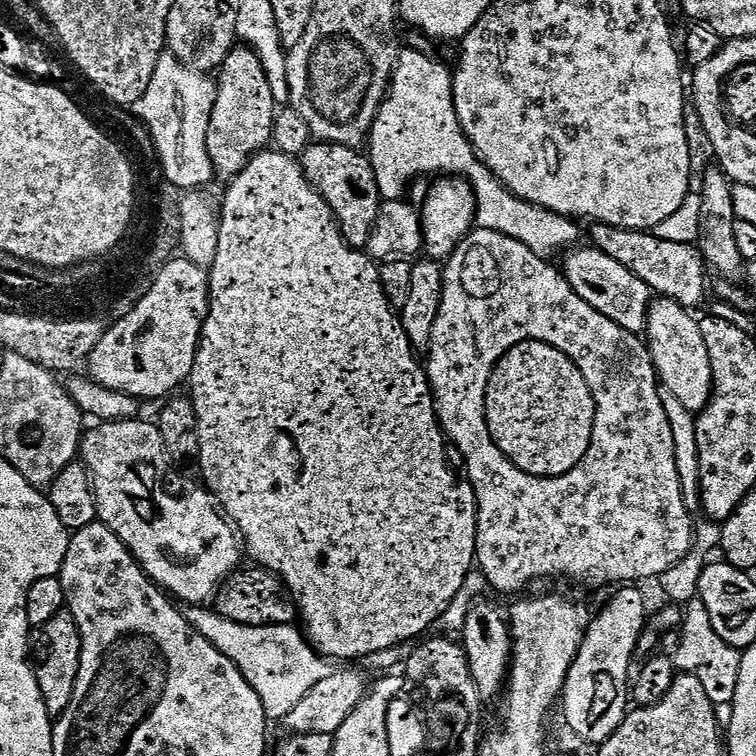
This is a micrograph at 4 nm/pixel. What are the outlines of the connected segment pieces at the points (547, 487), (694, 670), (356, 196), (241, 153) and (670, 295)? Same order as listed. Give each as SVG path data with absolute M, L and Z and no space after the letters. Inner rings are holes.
M476 228L475 230L468 233L462 241L463 246L456 249L456 253L453 256L448 257L446 263L443 265L444 270L444 293L442 294L442 306L438 310L436 315L436 321L434 322L434 334L432 335L432 343L428 345L426 349L426 371L428 373L428 384L432 388L432 400L436 404L436 418L440 422L441 429L450 441L451 447L457 448L460 451L460 456L464 459L464 468L466 473L466 479L469 484L475 485L480 488L479 494L476 496L476 558L475 563L481 572L484 573L486 579L488 579L489 585L493 589L500 592L520 592L516 594L524 594L528 587L531 586L535 580L546 580L554 576L561 576L564 580L577 580L580 584L589 584L592 588L600 588L603 584L612 584L611 586L628 586L633 582L640 582L636 580L652 580L655 576L664 576L672 567L675 566L679 560L684 560L694 548L694 516L693 513L686 510L684 505L684 495L682 494L682 486L680 485L680 479L678 478L678 470L676 469L676 459L674 458L674 430L670 430L670 418L666 418L666 410L662 406L662 398L660 397L660 388L658 387L658 377L656 375L656 367L652 361L652 356L648 353L648 345L637 333L631 332L630 330L622 330L622 326L618 326L618 322L610 322L610 318L606 318L606 314L598 314L598 310L594 310L594 306L590 306L590 302L586 302L582 298L578 298L578 294L570 286L570 282L565 278L563 271L559 267L556 268L555 263L549 262L545 257L534 254L534 250L530 250L530 246L522 246L522 242L518 242L514 238L506 238L506 234L498 234L494 230L486 230L485 228ZM527 340L537 340L538 342L548 343L550 346L556 347L562 353L568 355L574 363L577 364L578 369L582 372L584 378L586 378L586 384L593 392L594 402L596 403L596 417L594 418L593 424L593 437L590 438L589 450L586 452L586 456L582 458L580 462L569 473L562 474L561 477L532 477L530 474L526 474L519 470L518 466L514 462L507 459L504 456L502 450L493 442L491 438L491 432L487 428L487 418L484 413L484 399L486 398L487 382L491 377L491 372L494 370L496 363L505 356L505 354L511 350L512 347L518 346L519 343L526 342Z
M697 596L684 606L679 636L678 648L672 654L677 671L683 675L698 678L715 706L731 704L738 684L741 651L730 647L728 643L722 641L722 638L718 637L717 631L710 625L709 614L700 597Z
M323 142L309 144L298 159L312 189L330 206L345 242L357 250L367 249L370 230L374 230L374 218L378 218L382 203L371 159L350 146Z
M237 45L227 55L216 78L217 96L206 134L206 150L213 175L230 182L257 152L263 151L272 139L273 120L278 111L270 82L255 51Z
M593 223L591 243L601 248L610 258L622 262L626 270L630 270L646 286L651 288L657 297L678 302L683 308L696 310L708 292L709 269L704 263L696 244L683 244L682 242L666 242L659 234L651 231L629 232L623 228L612 228L608 224Z

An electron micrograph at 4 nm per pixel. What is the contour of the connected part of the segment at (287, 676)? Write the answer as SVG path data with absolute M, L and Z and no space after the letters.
M181 603L179 609L196 632L234 662L249 686L258 694L264 712L271 721L287 719L290 710L298 706L323 678L328 678L336 670L335 665L321 656L295 625L242 626L241 623L223 619L217 611L203 605Z

